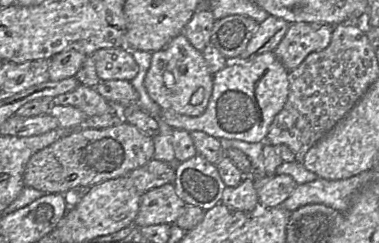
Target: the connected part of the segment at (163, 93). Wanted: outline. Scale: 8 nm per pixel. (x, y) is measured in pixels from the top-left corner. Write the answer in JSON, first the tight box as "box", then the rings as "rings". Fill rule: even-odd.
{"box":[144,33,213,116],"rings":[[[183,33],[165,47],[152,52],[150,67],[144,79],[150,98],[162,109],[187,116],[200,116],[209,103],[213,89],[213,74],[202,54]]]}

